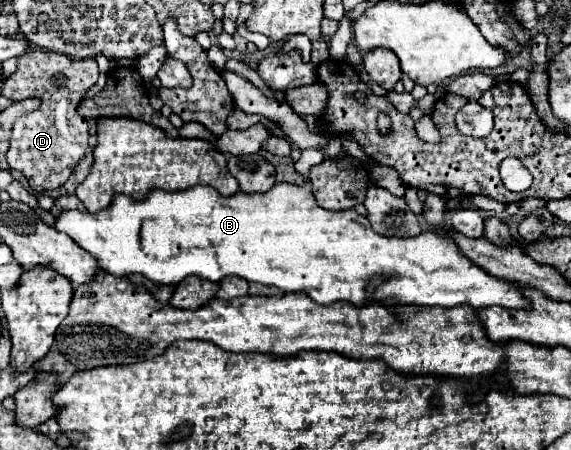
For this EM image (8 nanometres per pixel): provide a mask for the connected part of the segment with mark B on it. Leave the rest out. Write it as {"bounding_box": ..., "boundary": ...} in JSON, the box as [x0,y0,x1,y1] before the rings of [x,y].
{"bounding_box":[55,150,525,308],"boundary":[[[303,150],[301,158],[295,162],[295,170],[303,174],[305,184],[275,184],[269,192],[247,194],[237,192],[229,198],[221,196],[211,186],[193,186],[179,192],[165,192],[153,188],[145,200],[133,200],[125,194],[115,194],[109,208],[95,214],[67,210],[55,218],[55,228],[69,234],[83,250],[99,260],[99,266],[113,276],[143,274],[145,278],[159,284],[179,284],[187,276],[203,276],[211,282],[219,282],[225,276],[241,276],[247,282],[259,282],[267,286],[277,286],[283,292],[305,292],[317,304],[333,304],[337,300],[351,302],[355,306],[367,304],[365,288],[373,276],[387,276],[373,294],[373,300],[387,300],[389,304],[419,304],[419,306],[503,306],[503,308],[525,308],[521,292],[515,284],[501,278],[489,276],[483,268],[461,256],[459,248],[451,236],[443,232],[423,232],[417,238],[385,238],[373,232],[367,218],[359,216],[355,210],[329,212],[317,206],[311,192],[307,170],[323,160],[321,150]]]}

